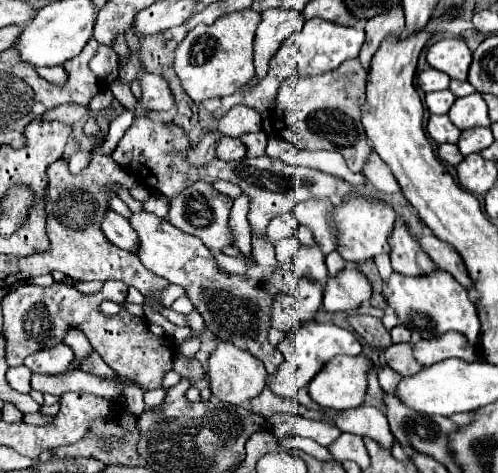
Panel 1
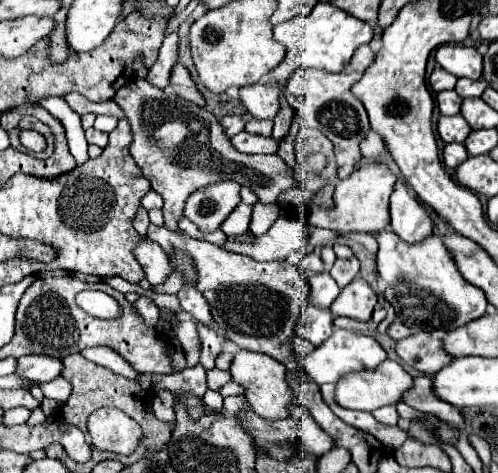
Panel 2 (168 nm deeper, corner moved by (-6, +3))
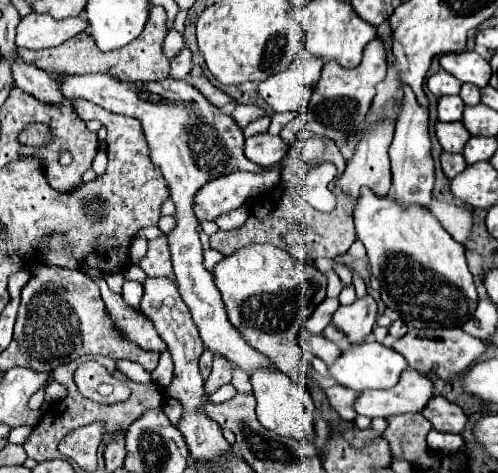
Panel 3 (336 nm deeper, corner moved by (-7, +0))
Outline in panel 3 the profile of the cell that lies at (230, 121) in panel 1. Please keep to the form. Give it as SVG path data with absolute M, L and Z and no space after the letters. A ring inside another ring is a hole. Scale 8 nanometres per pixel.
M303 51L285 71L259 83L259 95L273 107L275 113L299 111L309 103L321 69L323 59Z

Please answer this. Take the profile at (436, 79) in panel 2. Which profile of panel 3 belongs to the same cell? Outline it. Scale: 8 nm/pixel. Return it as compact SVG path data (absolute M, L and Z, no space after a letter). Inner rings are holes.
M441 69L439 73L435 73L435 75L431 75L431 77L427 79L427 87L429 87L429 91L431 91L435 97L457 95L459 89L461 89L461 81Z

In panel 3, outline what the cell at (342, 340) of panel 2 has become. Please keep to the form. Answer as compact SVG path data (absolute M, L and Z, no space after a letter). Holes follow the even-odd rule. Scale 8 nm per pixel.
M365 341L361 345L351 345L347 353L343 353L335 365L329 367L329 373L335 377L337 383L351 387L355 391L367 389L391 389L397 385L401 373L407 369L407 361L395 349L389 349L377 341Z

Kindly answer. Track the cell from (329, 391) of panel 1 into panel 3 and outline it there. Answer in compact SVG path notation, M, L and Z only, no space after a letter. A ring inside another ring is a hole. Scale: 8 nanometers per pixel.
M407 369L393 389L363 391L355 401L355 411L365 417L393 417L403 413L421 413L435 395L433 381L419 371Z

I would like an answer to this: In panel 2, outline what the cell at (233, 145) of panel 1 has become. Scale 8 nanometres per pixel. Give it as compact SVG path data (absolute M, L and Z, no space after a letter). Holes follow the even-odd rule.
M240 132L234 138L230 138L232 146L238 152L246 152L246 154L276 154L278 144L274 142L274 138L264 138L264 136L254 136L248 132Z

